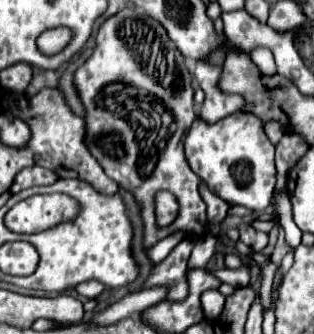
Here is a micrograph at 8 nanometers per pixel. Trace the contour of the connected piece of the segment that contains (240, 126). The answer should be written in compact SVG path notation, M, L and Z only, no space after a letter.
M239 112L219 120L219 124L205 124L197 120L187 134L185 154L193 172L207 182L213 194L229 204L245 206L253 212L265 212L271 206L277 172L275 172L275 146L269 142L257 116Z

